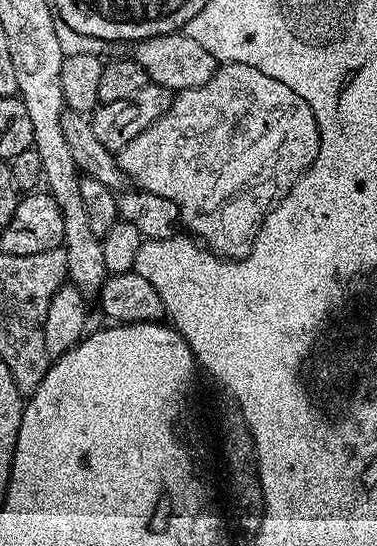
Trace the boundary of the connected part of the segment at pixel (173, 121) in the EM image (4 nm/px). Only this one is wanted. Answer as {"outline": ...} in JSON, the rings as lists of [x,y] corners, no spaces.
{"outline":[[[220,63],[216,67],[213,78],[209,78],[209,82],[205,82],[205,86],[193,86],[193,90],[181,90],[174,93],[171,97],[169,110],[165,110],[165,114],[161,114],[161,118],[157,118],[157,122],[153,122],[153,126],[141,130],[141,134],[137,134],[137,138],[133,138],[133,142],[129,142],[129,146],[125,146],[118,152],[117,163],[136,189],[161,194],[161,198],[169,198],[169,202],[177,205],[179,223],[192,237],[198,238],[218,256],[229,260],[239,260],[251,253],[251,247],[259,232],[259,227],[263,224],[263,218],[271,213],[272,208],[285,198],[287,191],[307,171],[308,166],[317,158],[318,149],[317,118],[313,118],[313,110],[309,110],[309,102],[305,102],[305,98],[293,94],[293,90],[289,90],[289,86],[285,86],[285,82],[277,82],[277,78],[269,78],[269,74],[261,74],[259,67],[254,64]]]}

